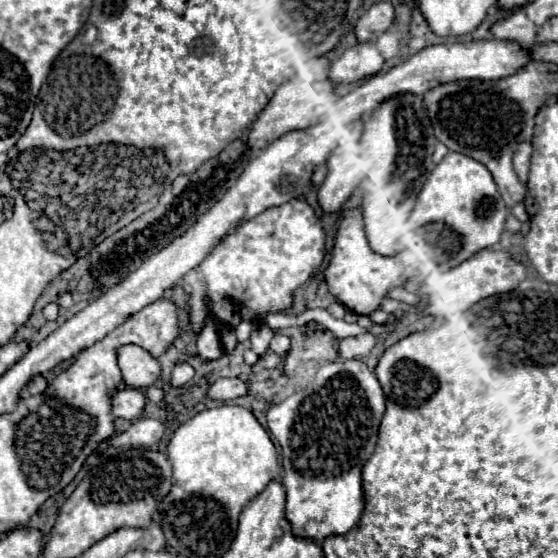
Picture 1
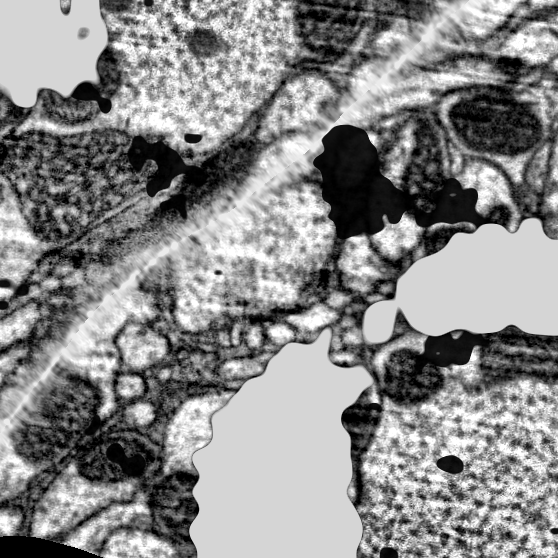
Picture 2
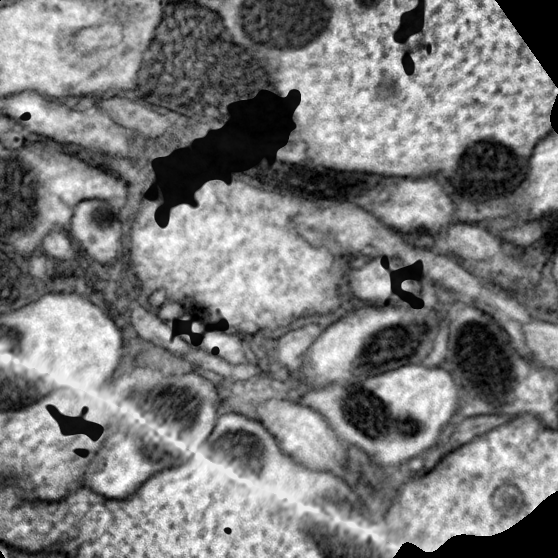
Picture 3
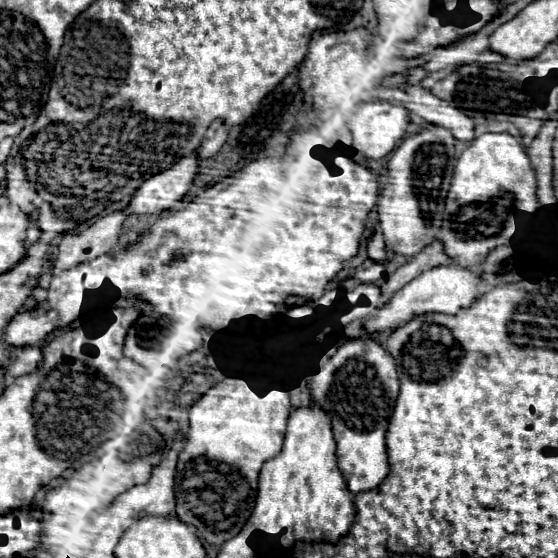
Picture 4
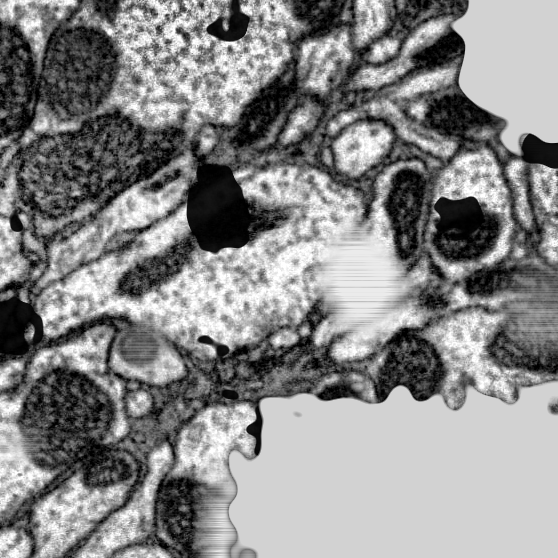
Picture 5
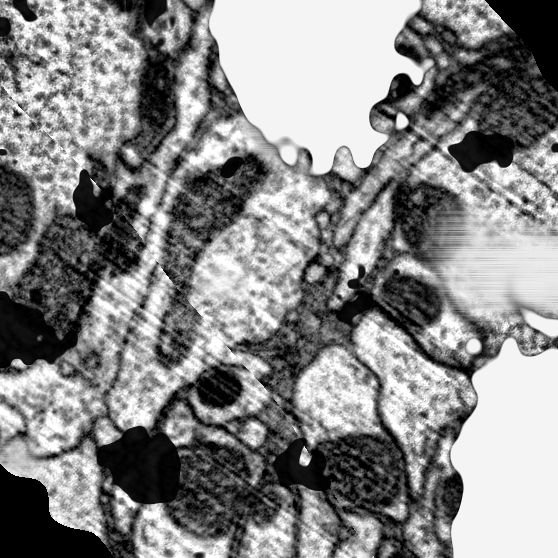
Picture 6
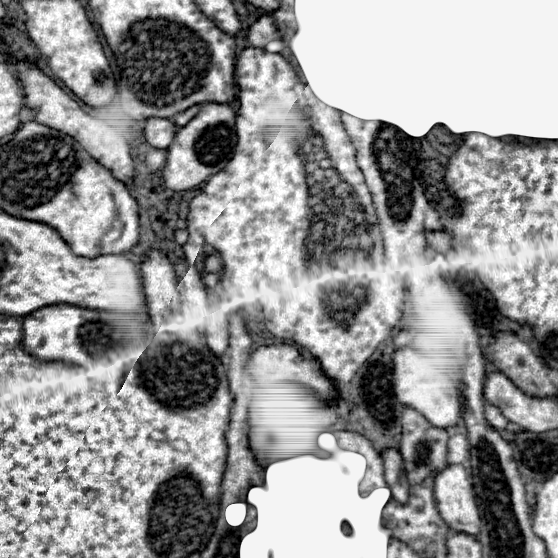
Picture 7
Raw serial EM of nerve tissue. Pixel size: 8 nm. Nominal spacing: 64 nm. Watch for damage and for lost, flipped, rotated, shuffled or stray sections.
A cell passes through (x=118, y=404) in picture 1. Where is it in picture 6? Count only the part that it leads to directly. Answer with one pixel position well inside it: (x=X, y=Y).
(x=254, y=433)

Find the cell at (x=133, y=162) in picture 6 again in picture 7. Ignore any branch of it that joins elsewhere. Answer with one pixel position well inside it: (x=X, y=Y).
(x=441, y=242)

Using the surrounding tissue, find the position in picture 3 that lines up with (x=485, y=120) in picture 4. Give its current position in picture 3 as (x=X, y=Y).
(x=458, y=364)

